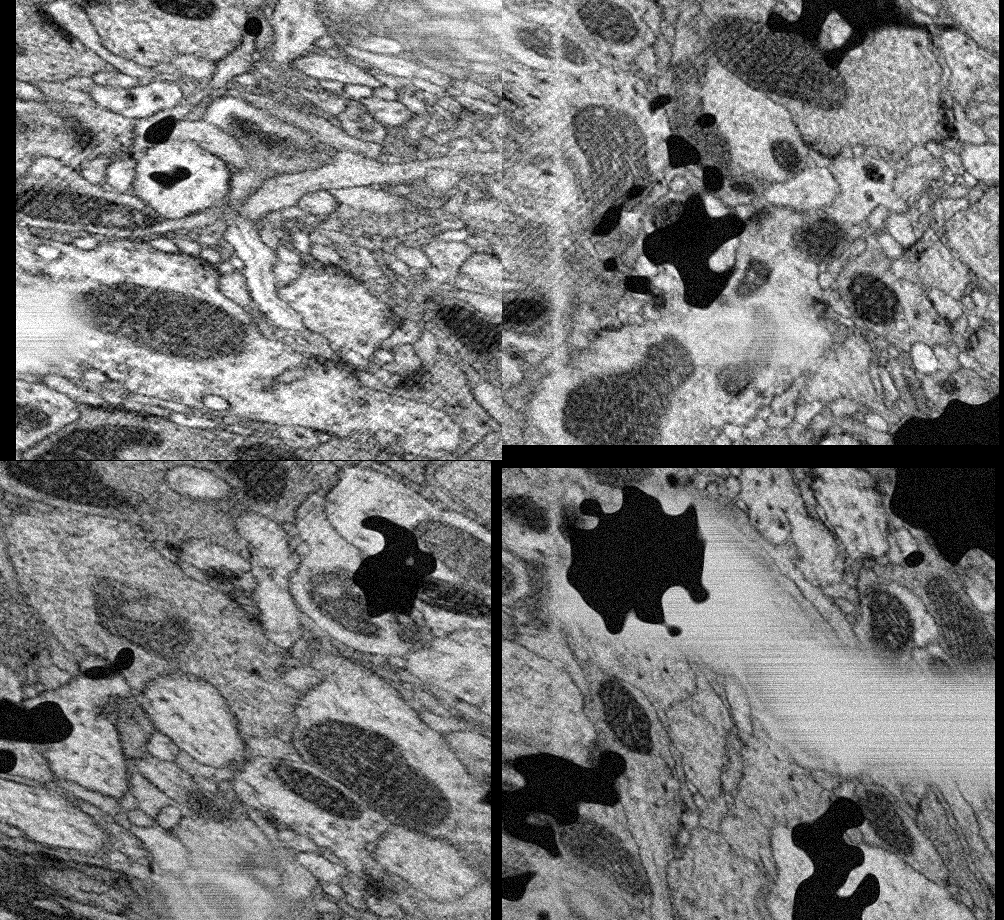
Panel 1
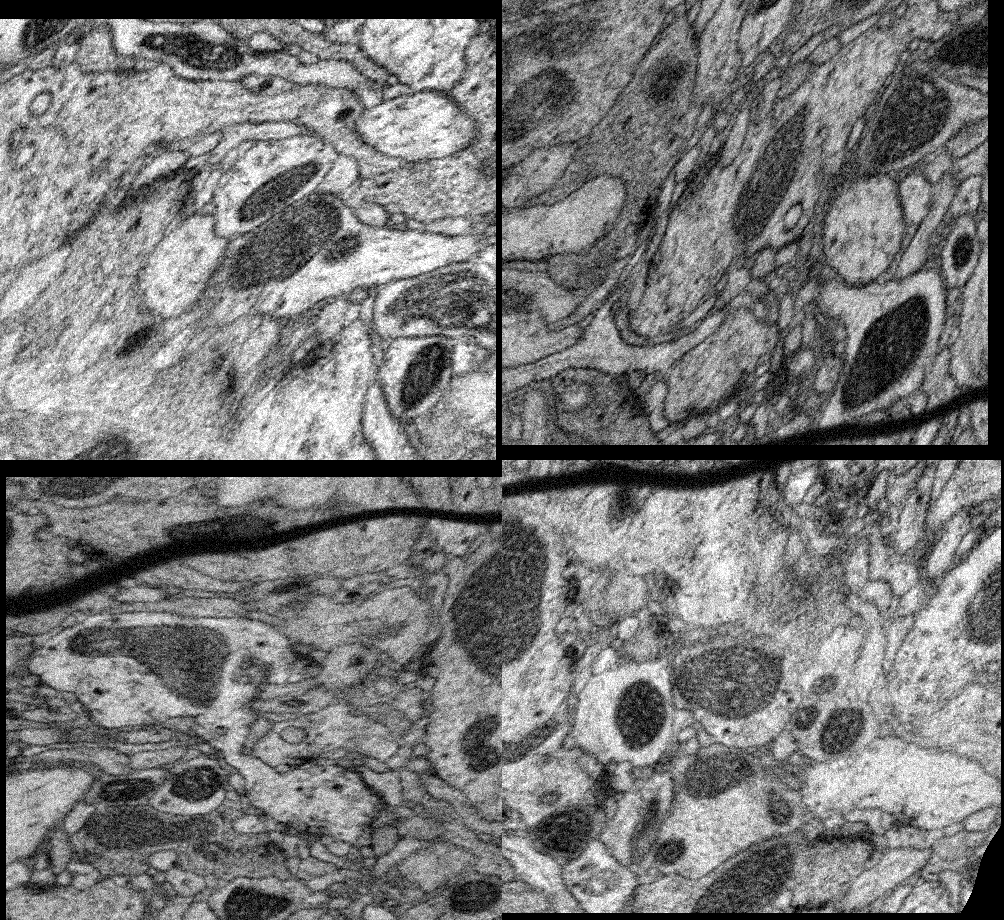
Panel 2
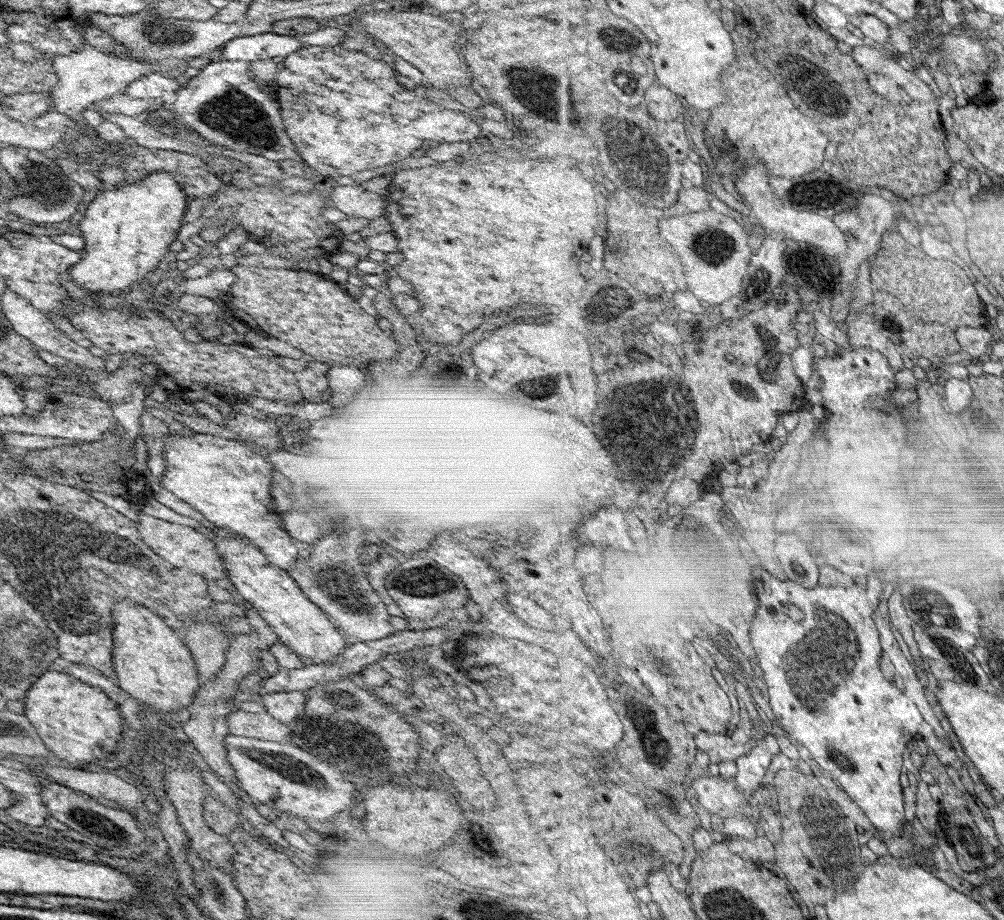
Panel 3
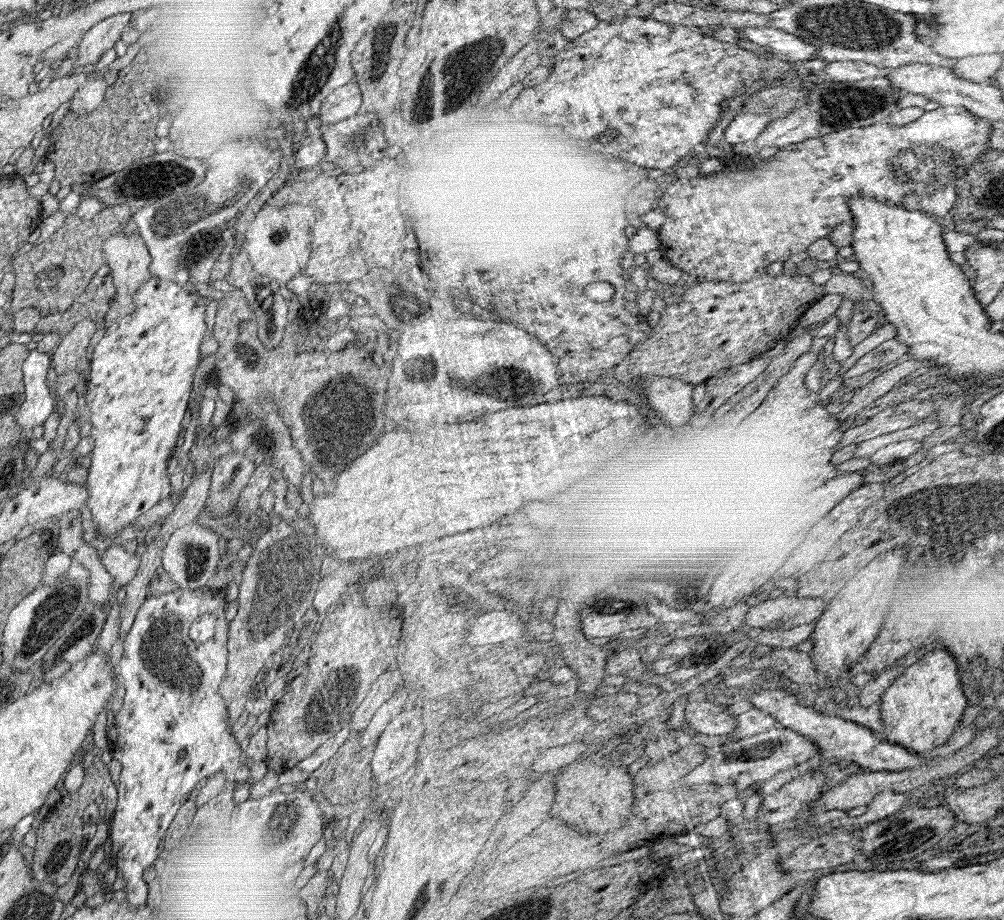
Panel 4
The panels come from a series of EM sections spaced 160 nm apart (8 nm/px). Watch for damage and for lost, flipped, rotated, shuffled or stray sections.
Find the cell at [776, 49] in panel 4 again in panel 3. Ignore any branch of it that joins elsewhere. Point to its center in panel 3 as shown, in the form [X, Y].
[264, 46]

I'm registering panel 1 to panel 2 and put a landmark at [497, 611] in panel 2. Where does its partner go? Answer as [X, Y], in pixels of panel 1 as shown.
[637, 420]

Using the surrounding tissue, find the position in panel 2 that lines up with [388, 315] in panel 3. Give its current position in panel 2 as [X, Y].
[678, 432]

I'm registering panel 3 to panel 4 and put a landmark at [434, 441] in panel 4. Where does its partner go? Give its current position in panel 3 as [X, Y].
[567, 434]

